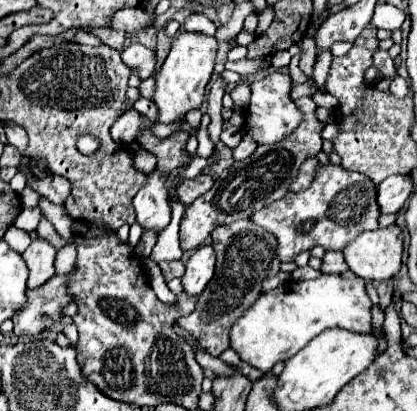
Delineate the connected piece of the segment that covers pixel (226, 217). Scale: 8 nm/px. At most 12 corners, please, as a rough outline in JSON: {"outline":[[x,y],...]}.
{"outline":[[312,96],[290,138],[234,162],[186,208],[182,250],[290,192],[322,152]]}

